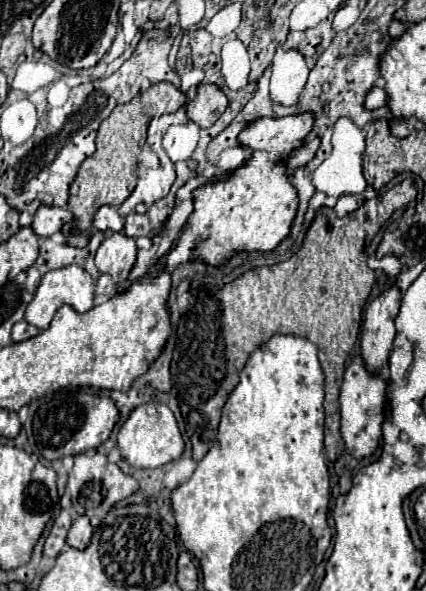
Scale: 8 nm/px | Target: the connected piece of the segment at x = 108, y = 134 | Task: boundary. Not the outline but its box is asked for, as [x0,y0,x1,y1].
[62,82,186,248]

